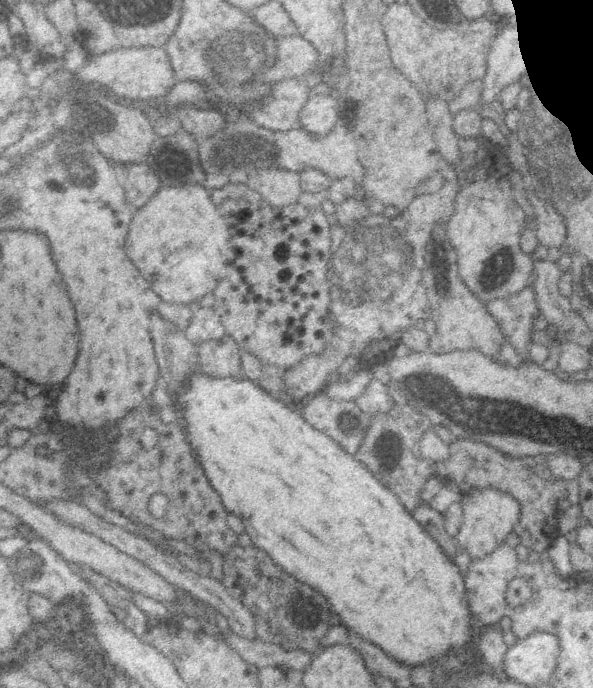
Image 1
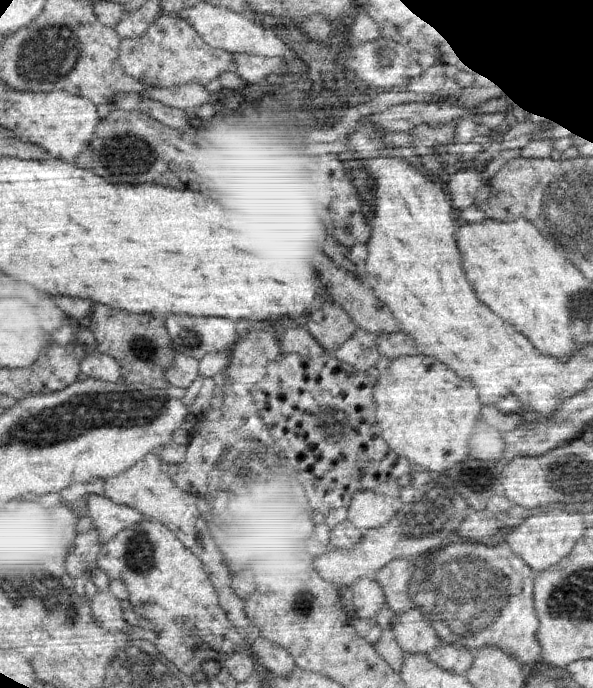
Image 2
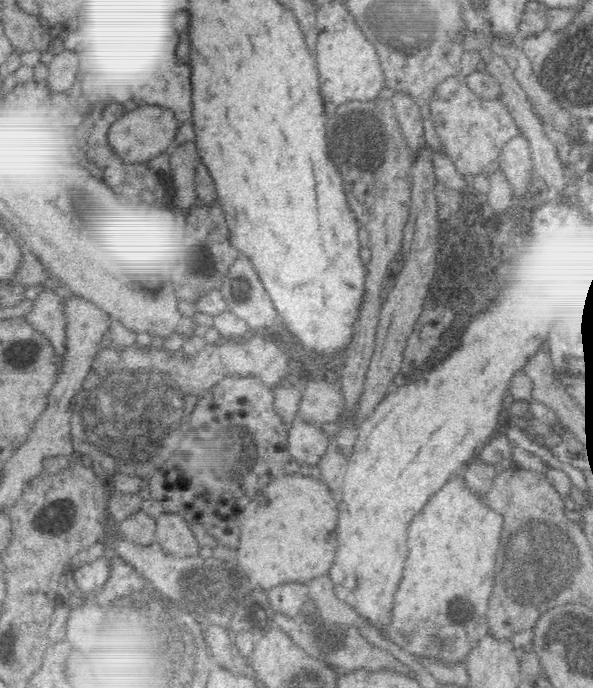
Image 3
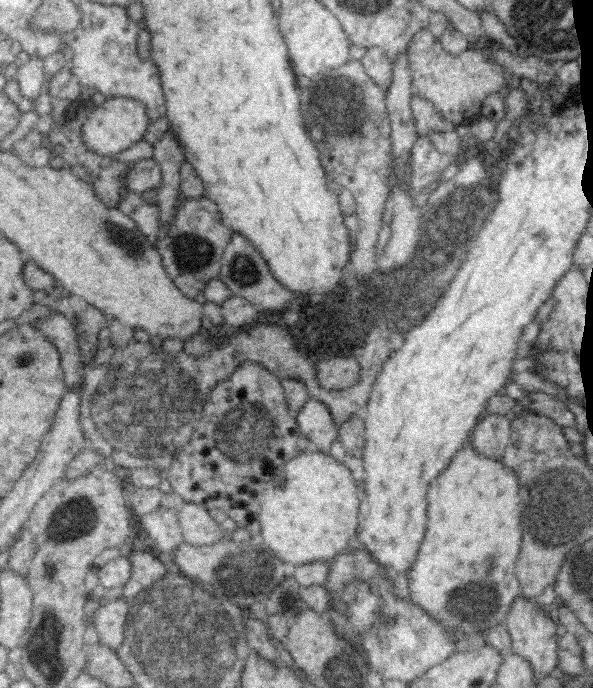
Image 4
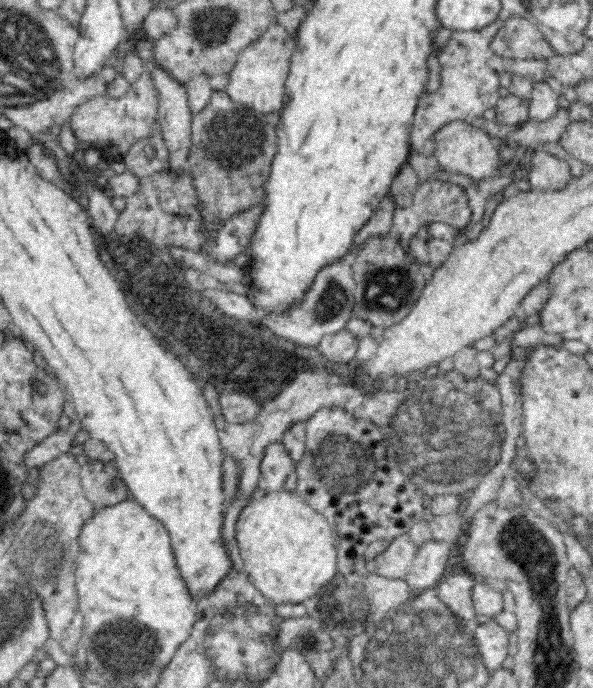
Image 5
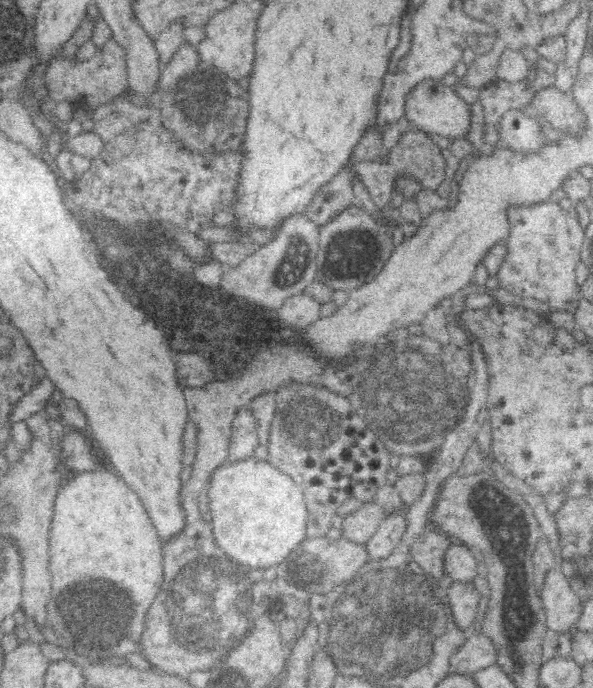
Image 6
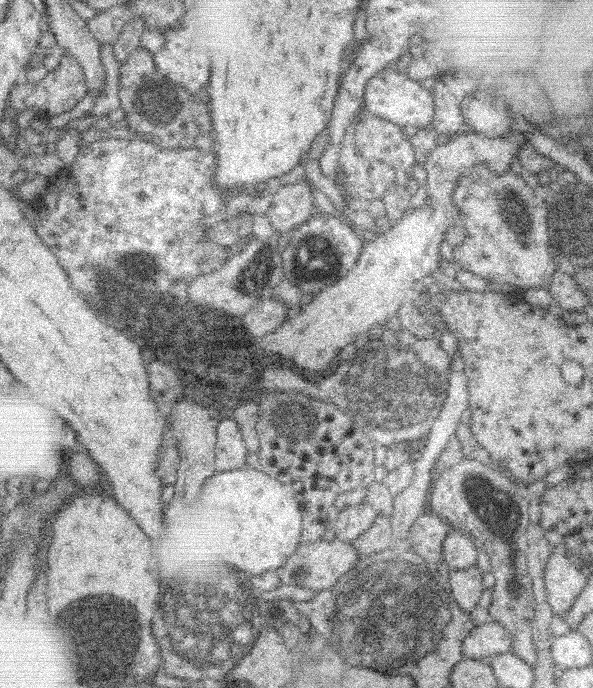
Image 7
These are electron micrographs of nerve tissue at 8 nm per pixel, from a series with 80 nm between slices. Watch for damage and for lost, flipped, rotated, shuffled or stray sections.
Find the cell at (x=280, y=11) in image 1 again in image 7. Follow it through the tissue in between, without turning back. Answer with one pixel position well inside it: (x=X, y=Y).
(x=482, y=642)

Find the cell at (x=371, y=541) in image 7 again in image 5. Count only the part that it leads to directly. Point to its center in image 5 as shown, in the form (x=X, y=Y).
(x=431, y=560)

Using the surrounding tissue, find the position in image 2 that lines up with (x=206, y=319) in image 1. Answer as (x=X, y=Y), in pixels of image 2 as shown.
(x=359, y=357)

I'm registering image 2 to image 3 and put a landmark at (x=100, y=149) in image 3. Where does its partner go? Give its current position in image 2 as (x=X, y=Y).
(x=4, y=383)

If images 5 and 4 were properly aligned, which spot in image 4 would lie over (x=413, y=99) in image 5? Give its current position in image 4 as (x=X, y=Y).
(x=159, y=73)

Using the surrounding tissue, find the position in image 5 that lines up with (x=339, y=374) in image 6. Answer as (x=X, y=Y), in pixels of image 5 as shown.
(x=371, y=415)

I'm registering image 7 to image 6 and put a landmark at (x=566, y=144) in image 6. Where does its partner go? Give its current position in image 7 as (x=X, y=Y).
(x=525, y=121)

